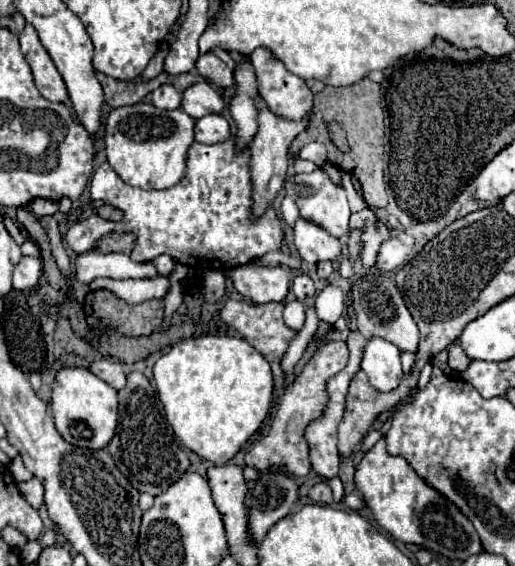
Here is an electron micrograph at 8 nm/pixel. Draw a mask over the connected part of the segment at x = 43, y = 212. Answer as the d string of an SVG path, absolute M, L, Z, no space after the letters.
M40 198L40 200L34 200L34 202L30 204L30 210L32 210L38 218L42 218L42 216L48 216L48 214L56 214L56 212L58 212L58 204L52 202L52 200Z

